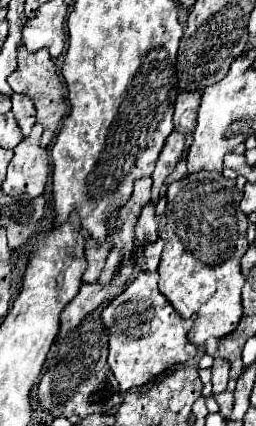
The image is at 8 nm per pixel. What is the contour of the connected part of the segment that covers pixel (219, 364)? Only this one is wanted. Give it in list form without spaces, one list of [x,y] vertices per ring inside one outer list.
[[[215,359],[213,367],[213,377],[211,377],[211,385],[213,385],[213,395],[219,395],[227,389],[227,381],[229,381],[229,363],[225,359]]]

